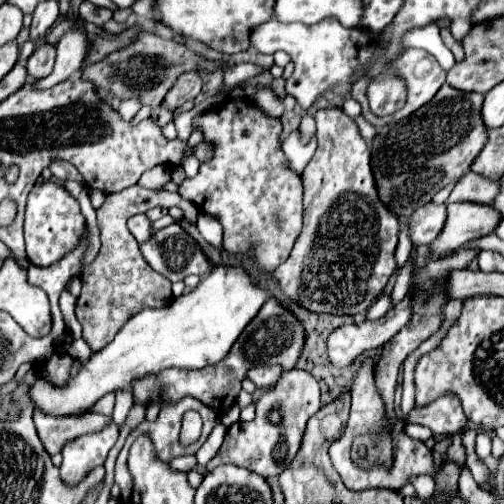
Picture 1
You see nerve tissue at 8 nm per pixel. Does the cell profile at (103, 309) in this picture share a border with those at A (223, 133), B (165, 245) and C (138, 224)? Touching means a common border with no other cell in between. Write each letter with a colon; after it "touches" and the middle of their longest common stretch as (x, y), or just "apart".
A: touches (189, 200)
B: touches (152, 267)
C: touches (130, 230)

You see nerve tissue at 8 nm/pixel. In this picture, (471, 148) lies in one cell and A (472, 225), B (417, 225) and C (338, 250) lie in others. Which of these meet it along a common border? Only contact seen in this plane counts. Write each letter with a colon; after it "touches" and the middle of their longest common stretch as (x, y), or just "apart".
A: apart
B: touches (417, 208)
C: touches (377, 188)

